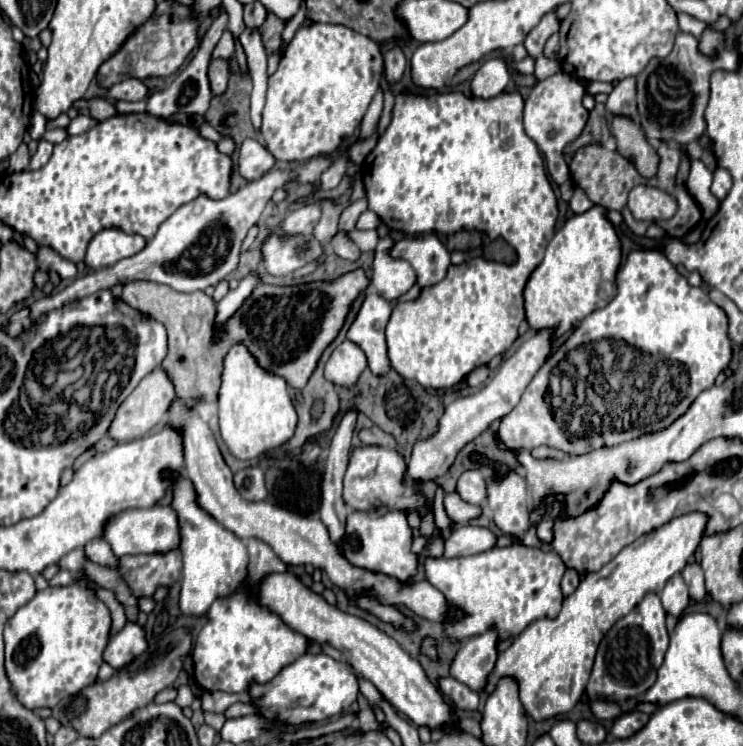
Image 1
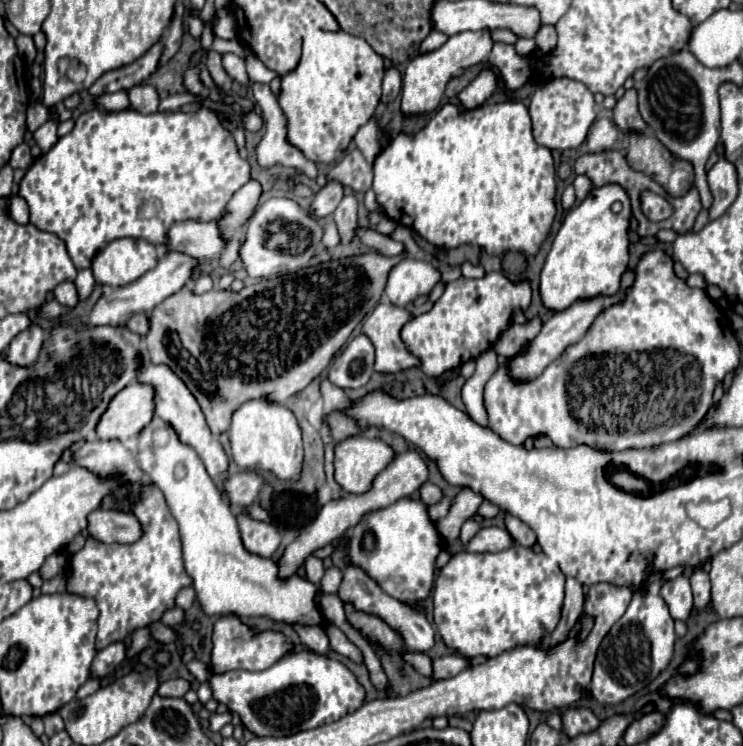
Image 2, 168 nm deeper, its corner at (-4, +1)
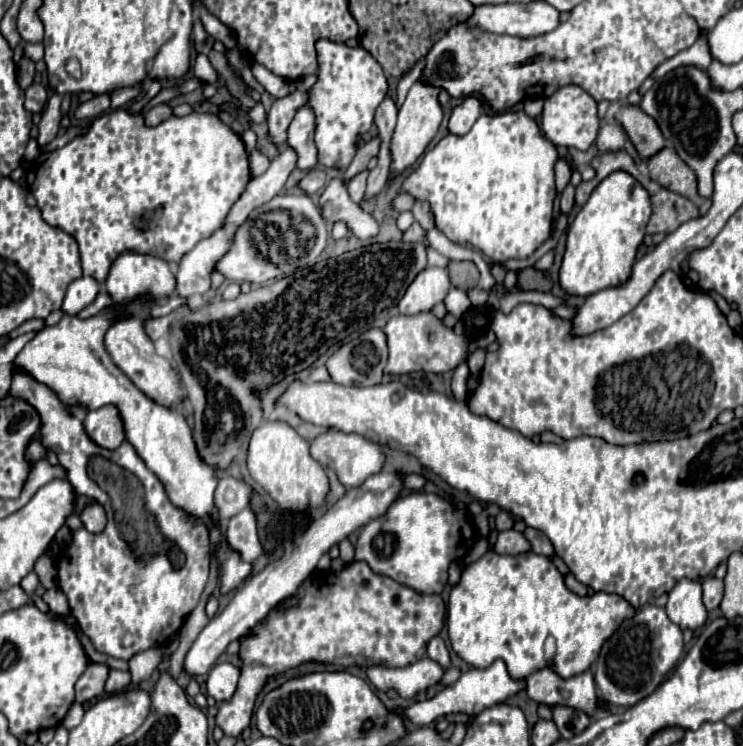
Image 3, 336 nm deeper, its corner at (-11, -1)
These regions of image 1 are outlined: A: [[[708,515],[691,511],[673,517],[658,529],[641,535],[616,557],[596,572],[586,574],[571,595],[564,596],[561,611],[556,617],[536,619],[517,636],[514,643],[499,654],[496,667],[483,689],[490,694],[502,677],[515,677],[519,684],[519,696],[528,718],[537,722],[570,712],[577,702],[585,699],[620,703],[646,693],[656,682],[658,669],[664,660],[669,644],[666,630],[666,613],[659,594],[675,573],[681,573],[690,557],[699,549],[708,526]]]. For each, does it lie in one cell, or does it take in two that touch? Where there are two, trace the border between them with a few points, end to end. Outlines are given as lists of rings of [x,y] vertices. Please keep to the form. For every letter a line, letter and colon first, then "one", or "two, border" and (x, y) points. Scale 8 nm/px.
A: two, border (658, 594), (649, 591), (638, 604), (624, 614), (603, 635), (595, 652), (584, 696)

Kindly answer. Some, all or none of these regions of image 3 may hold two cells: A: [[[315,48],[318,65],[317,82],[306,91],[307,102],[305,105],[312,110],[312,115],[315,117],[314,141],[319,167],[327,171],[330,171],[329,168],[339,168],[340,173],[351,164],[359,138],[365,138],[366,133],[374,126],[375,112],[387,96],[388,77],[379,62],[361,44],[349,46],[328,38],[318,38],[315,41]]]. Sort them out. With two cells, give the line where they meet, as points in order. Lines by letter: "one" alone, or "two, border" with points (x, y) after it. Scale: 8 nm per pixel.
A: one

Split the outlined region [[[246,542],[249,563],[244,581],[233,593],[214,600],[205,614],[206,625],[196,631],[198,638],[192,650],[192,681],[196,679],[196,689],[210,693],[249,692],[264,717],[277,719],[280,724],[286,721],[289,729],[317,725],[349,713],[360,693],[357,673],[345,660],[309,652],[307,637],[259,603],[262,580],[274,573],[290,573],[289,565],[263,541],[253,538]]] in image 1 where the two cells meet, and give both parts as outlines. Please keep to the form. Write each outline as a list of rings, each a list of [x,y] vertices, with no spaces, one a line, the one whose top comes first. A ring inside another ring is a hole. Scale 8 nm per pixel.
[[[253,538],[246,542],[249,563],[244,581],[233,593],[214,600],[205,614],[206,625],[196,631],[198,638],[192,650],[192,681],[194,683],[196,679],[196,689],[204,692],[249,692],[254,684],[272,681],[281,669],[308,651],[307,637],[294,631],[282,621],[280,615],[259,603],[262,580],[274,573],[290,573],[289,565],[263,541]]]
[[[309,651],[281,669],[280,673],[277,673],[276,677],[272,678],[269,683],[254,684],[249,689],[251,700],[260,706],[260,713],[268,719],[279,720],[280,724],[284,724],[284,721],[286,721],[288,724],[285,724],[285,727],[289,729],[317,725],[349,713],[350,707],[357,701],[359,693],[359,677],[357,677],[357,673],[353,671],[351,665],[348,665],[345,660],[334,659],[323,652],[314,654]]]

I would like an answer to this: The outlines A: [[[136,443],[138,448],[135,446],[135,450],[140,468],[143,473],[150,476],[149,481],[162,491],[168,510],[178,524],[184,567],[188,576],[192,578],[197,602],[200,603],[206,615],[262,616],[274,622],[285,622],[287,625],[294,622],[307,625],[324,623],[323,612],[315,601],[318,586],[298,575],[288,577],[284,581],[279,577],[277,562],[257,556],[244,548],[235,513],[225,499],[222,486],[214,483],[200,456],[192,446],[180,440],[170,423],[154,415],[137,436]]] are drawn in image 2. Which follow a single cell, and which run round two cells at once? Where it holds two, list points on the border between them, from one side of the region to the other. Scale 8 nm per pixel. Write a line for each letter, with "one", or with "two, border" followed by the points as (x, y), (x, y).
A: one

